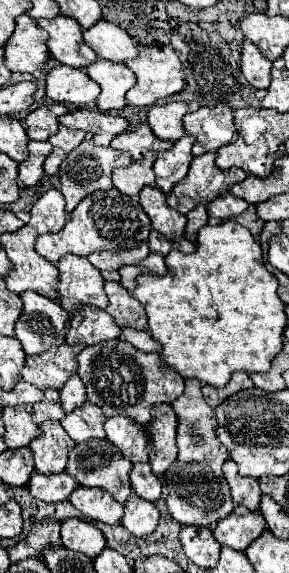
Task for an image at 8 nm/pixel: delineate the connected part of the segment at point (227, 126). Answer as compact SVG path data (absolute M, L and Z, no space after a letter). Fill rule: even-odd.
M228 104L224 108L218 106L202 106L200 110L186 114L182 124L186 134L196 138L192 146L192 154L200 156L210 150L218 150L236 140L236 128L232 120L232 110Z

